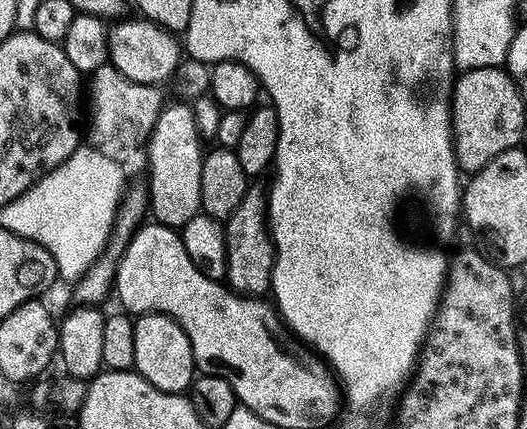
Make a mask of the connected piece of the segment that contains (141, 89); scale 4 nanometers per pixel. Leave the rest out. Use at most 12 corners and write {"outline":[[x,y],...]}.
{"outline":[[110,63],[88,86],[89,145],[127,163],[166,107]]}

